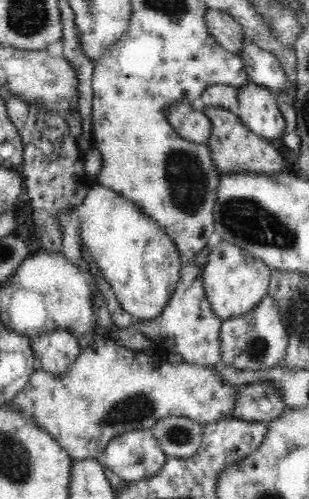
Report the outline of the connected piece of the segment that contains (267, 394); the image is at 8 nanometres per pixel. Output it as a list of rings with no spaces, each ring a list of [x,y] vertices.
[[[251,383],[235,387],[235,409],[231,417],[268,424],[283,414],[285,406],[272,383]]]

